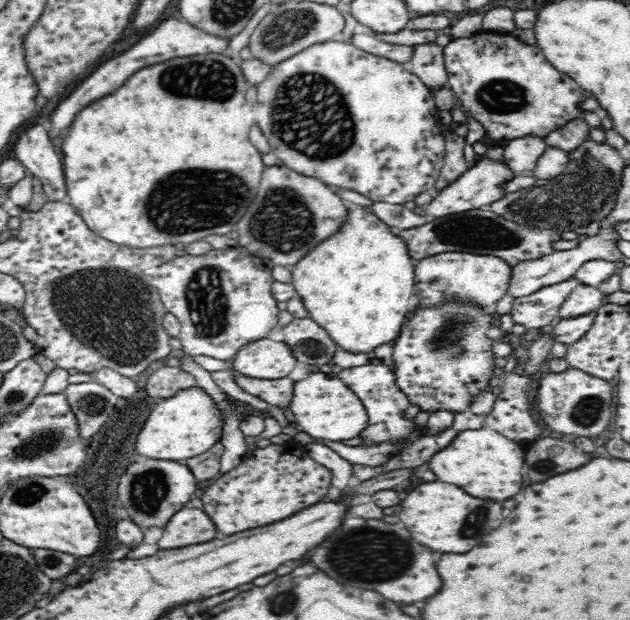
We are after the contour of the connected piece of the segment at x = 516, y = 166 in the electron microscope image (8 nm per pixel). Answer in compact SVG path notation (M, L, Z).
M524 136L503 144L502 162L514 175L534 171L538 158L547 148L543 137Z

